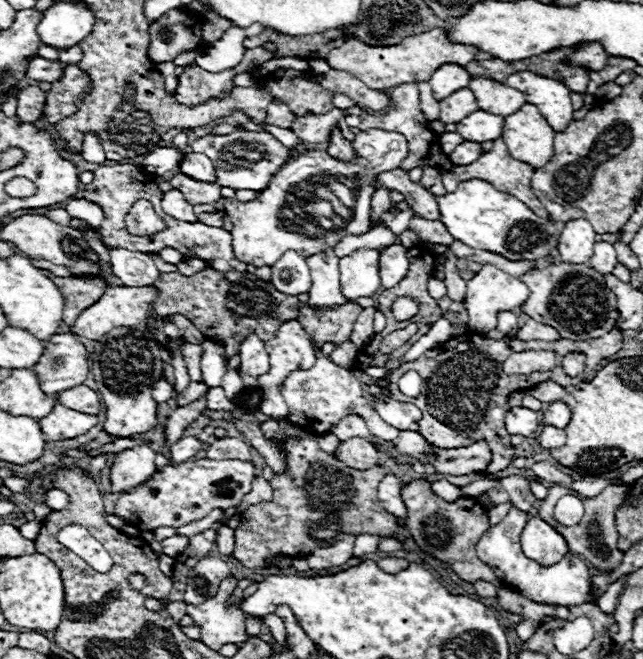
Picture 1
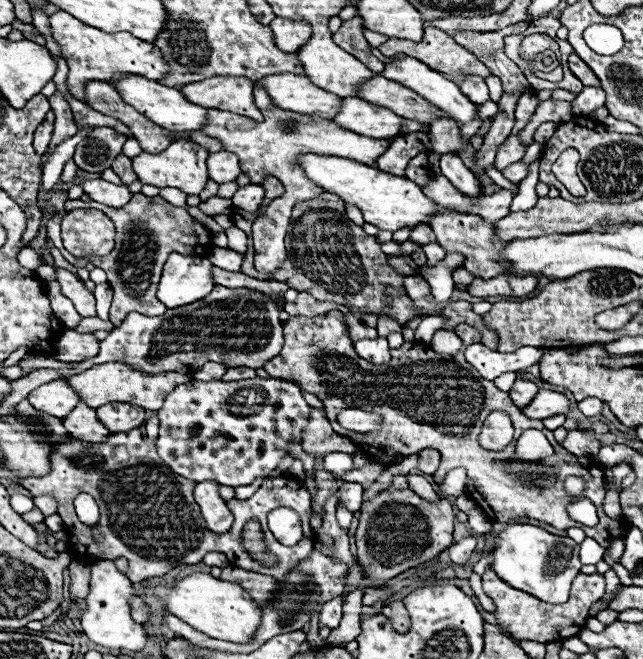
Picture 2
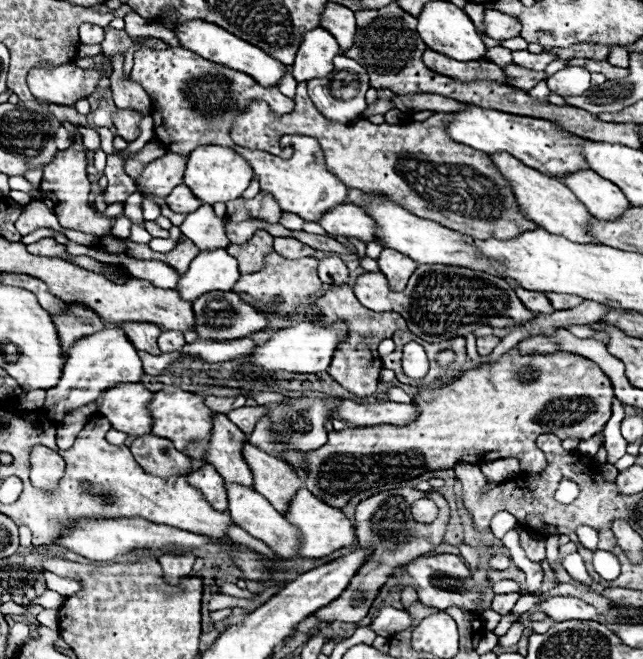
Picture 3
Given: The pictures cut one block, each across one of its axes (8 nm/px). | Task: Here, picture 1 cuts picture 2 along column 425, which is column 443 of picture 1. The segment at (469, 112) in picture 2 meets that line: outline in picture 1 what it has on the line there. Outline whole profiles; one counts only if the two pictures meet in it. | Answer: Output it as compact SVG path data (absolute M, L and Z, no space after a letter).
M442 64L432 74L432 80L430 80L436 100L446 98L460 88L466 88L468 82L470 82L470 74L466 72L466 68L462 68L458 64Z

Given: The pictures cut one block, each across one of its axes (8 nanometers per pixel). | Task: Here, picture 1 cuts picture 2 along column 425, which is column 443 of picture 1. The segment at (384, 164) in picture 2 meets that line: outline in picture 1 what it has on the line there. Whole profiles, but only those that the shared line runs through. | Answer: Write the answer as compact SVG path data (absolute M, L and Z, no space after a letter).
M444 132L444 134L440 134L440 148L442 148L442 152L446 152L446 154L454 152L454 148L456 148L460 142L464 142L464 140L458 136L458 132Z

